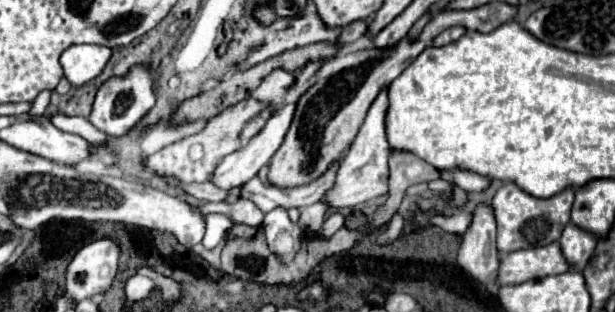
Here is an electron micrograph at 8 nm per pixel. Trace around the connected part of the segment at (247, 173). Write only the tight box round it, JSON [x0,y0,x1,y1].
[210,104,296,190]

